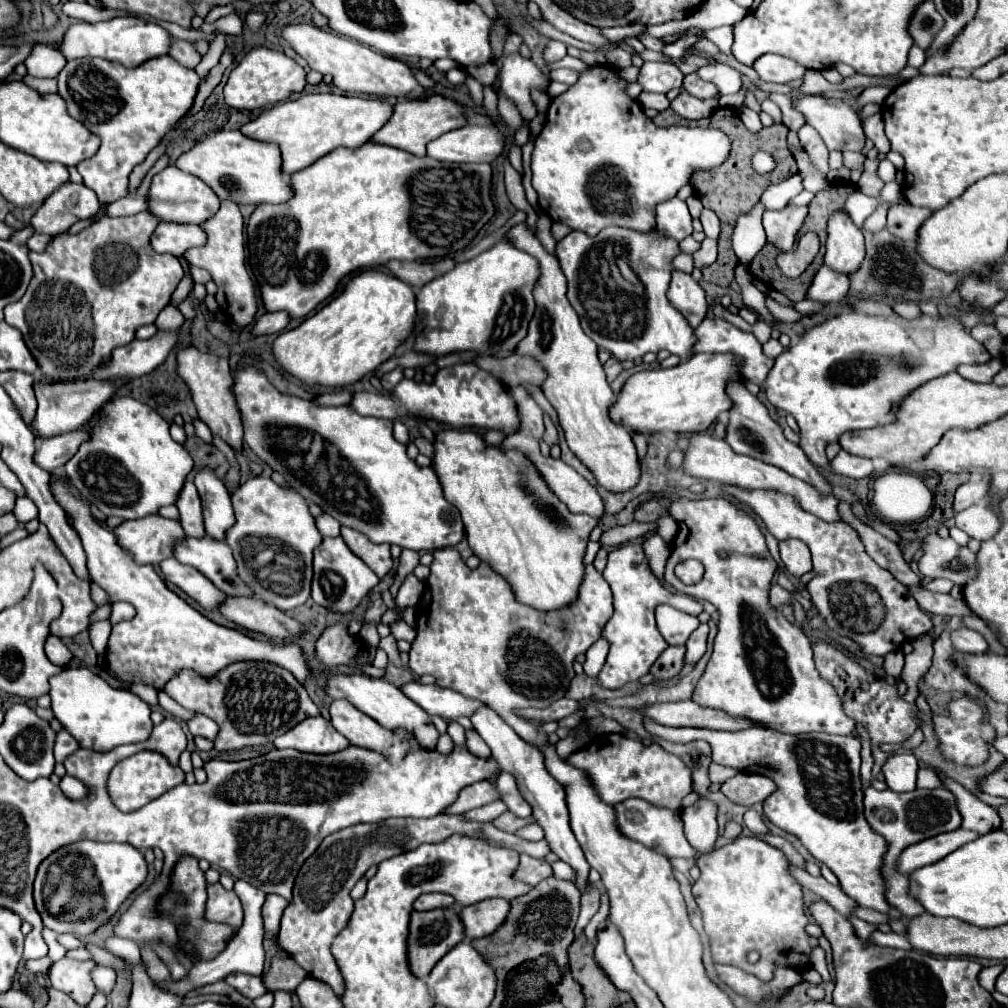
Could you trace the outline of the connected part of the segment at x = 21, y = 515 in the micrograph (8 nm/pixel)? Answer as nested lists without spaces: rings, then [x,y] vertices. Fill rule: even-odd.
[[[16,498],[14,516],[18,518],[18,522],[26,524],[38,516],[38,508],[34,506],[34,502],[30,502],[30,498]]]

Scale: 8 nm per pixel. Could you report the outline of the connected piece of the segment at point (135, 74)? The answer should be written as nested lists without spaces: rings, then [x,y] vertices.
[[[170,56],[146,60],[136,68],[124,68],[118,62],[106,62],[102,58],[80,58],[64,66],[64,70],[58,74],[58,94],[66,102],[68,114],[100,138],[98,152],[92,158],[80,162],[76,168],[84,184],[98,194],[102,204],[112,204],[128,194],[130,172],[148,156],[148,152],[160,142],[160,138],[190,110],[198,84],[200,76],[194,70],[178,64]]]

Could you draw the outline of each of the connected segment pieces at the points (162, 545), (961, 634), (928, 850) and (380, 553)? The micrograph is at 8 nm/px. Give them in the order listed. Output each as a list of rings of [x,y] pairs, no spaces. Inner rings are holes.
[[[150,514],[138,520],[126,520],[116,530],[118,542],[132,552],[138,564],[160,564],[174,554],[174,542],[182,542],[186,532],[180,520],[168,520]]]
[[[970,628],[952,632],[952,644],[960,652],[968,652],[968,654],[986,654],[988,652],[988,642],[984,640],[984,636]]]
[[[964,828],[946,832],[946,834],[938,834],[934,838],[926,838],[922,842],[916,842],[914,846],[908,846],[906,850],[902,850],[902,854],[896,860],[896,870],[900,874],[908,874],[910,870],[934,864],[934,862],[942,860],[944,856],[948,856],[950,852],[954,852],[956,848],[960,848],[966,842],[976,840],[976,838],[978,838],[976,832],[968,832]]]
[[[346,526],[342,528],[342,540],[362,562],[366,562],[376,572],[378,578],[384,578],[390,572],[390,544],[372,544],[364,534],[358,534],[356,530],[350,530]]]

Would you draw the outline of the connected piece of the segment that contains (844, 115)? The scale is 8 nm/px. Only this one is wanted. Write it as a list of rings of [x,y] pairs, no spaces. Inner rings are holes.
[[[800,96],[800,98],[792,98],[792,104],[806,118],[806,124],[810,124],[818,130],[818,134],[822,136],[828,150],[860,152],[864,148],[866,136],[864,136],[864,130],[862,130],[862,122],[860,122],[858,112],[850,106],[848,100],[824,98],[824,96]]]

